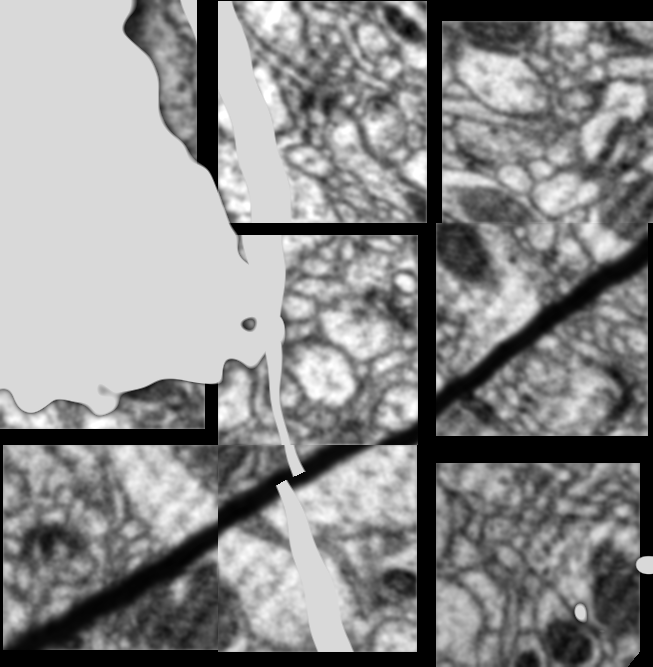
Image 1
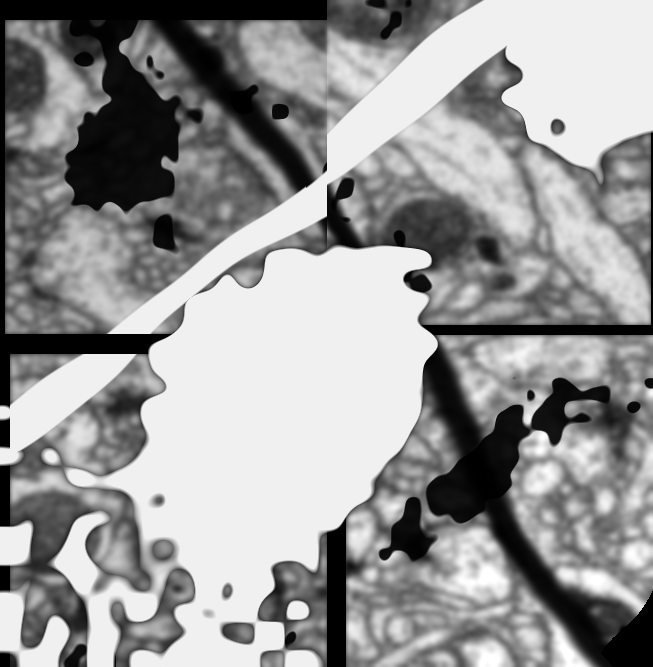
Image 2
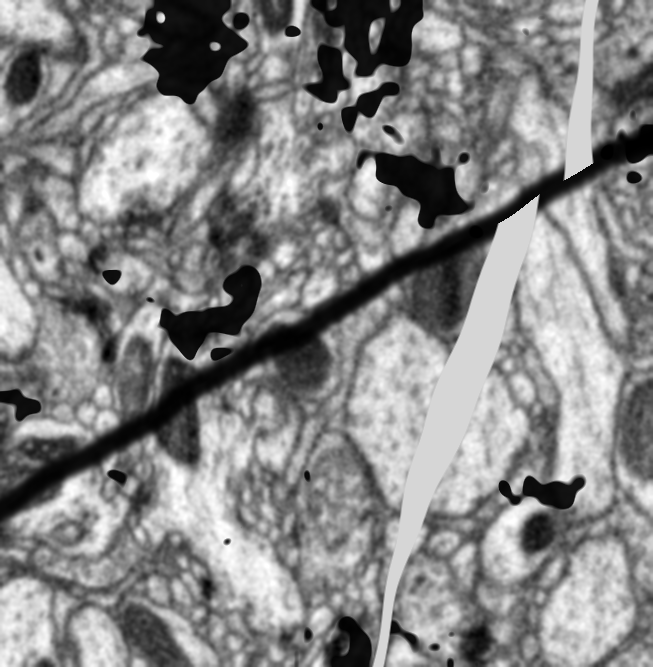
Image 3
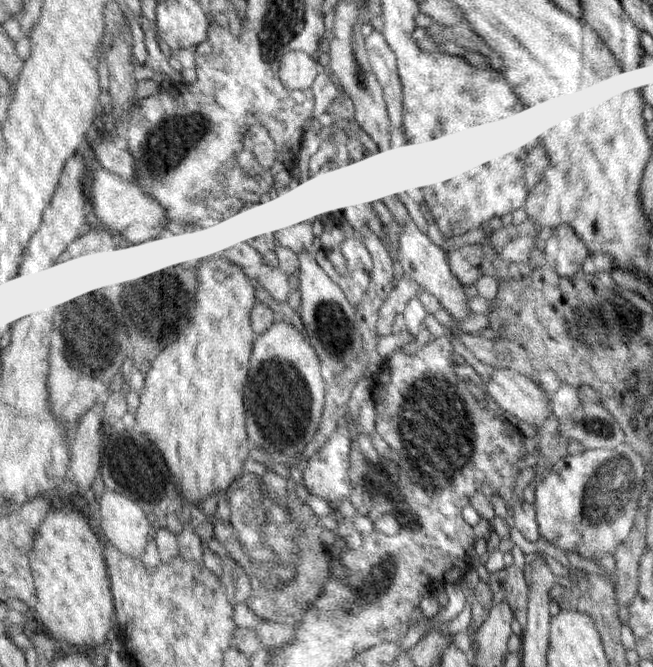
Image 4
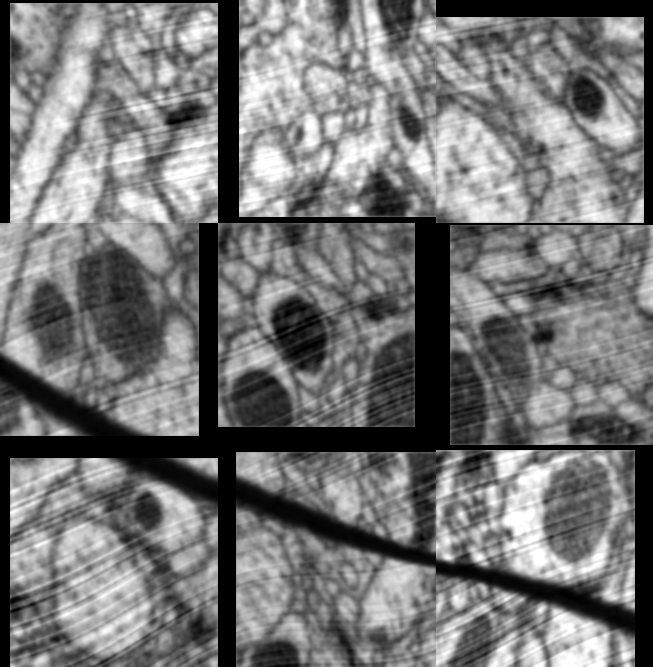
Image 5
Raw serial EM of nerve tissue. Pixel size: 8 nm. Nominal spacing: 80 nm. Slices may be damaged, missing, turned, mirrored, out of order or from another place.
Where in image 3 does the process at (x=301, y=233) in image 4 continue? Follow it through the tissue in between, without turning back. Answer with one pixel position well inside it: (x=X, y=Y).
(x=320, y=285)

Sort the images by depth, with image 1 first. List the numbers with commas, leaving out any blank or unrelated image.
1, 2, 3, 5, 4

